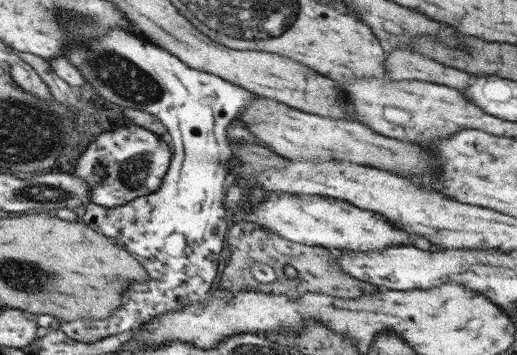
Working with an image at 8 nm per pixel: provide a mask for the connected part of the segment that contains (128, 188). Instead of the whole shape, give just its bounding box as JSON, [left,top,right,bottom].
[72,123,173,208]

